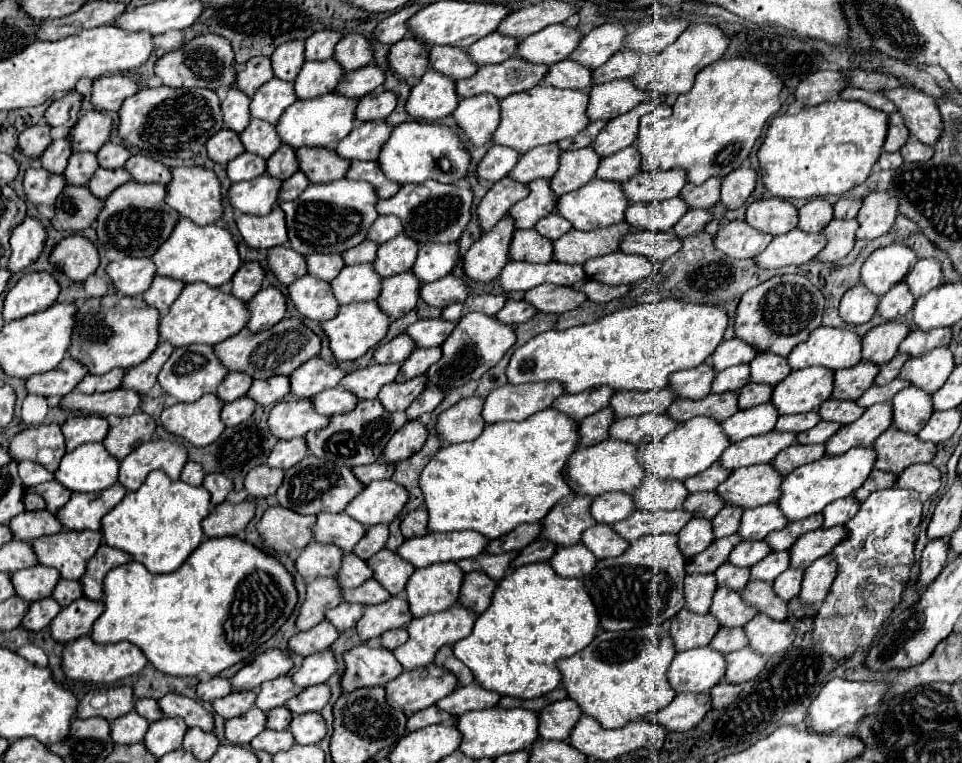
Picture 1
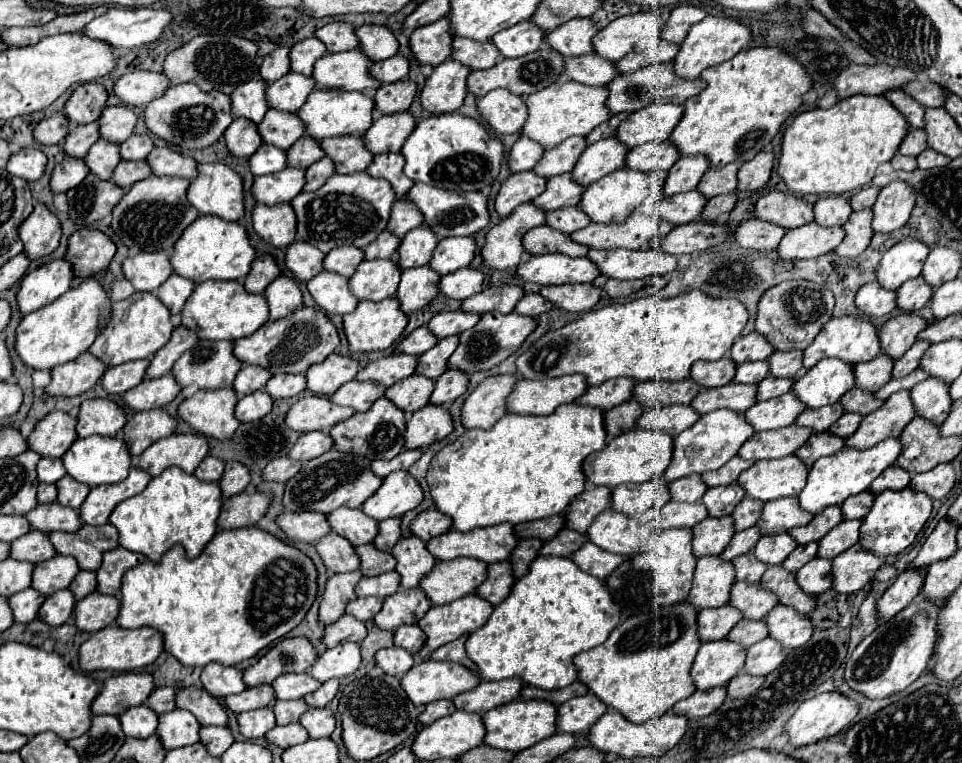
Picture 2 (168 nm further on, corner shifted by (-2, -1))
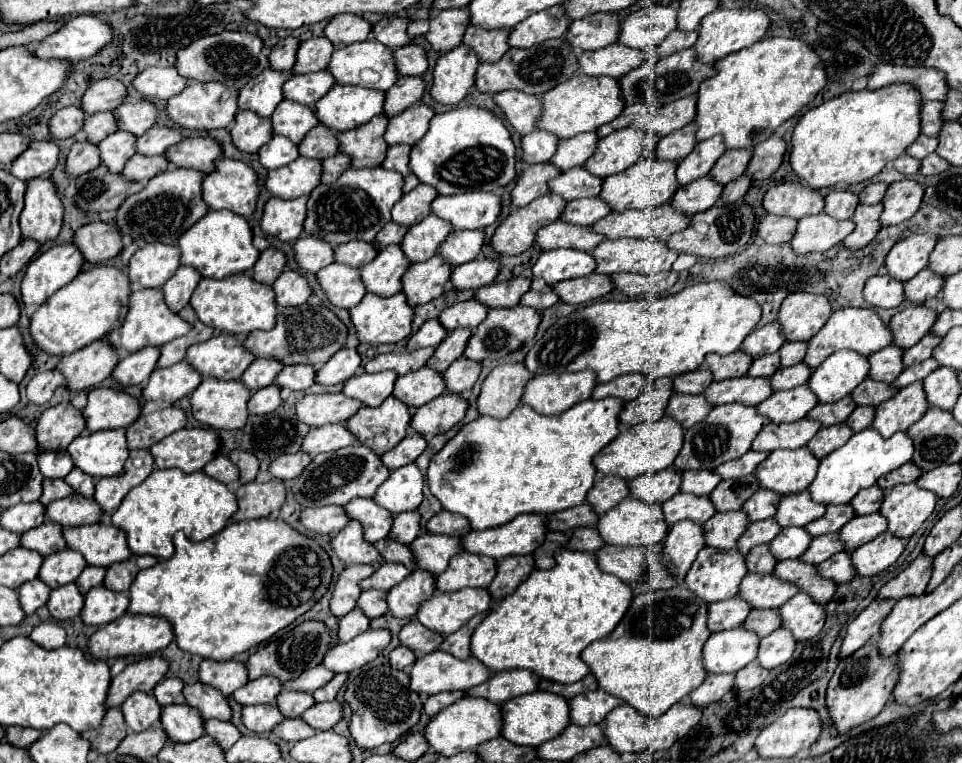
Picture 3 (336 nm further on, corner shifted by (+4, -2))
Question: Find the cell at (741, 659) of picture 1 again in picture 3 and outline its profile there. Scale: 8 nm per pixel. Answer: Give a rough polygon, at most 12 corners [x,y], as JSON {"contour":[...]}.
{"contour":[[788,628],[762,638],[760,666],[766,670],[784,664],[798,642]]}

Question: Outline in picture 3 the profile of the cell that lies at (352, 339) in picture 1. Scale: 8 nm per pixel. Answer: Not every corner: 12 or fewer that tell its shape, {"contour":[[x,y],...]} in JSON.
{"contour":[[404,292],[366,294],[350,310],[360,342],[410,336],[414,308]]}

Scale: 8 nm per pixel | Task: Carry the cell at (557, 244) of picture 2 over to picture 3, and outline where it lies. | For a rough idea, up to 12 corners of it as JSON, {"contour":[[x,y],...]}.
{"contour":[[554,222],[538,230],[542,250],[592,252],[604,236],[590,226]]}

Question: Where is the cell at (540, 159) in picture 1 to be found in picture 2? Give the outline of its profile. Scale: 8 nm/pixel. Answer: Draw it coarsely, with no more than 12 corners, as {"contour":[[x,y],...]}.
{"contour":[[568,137],[544,151],[534,173],[548,179],[572,171],[586,147]]}

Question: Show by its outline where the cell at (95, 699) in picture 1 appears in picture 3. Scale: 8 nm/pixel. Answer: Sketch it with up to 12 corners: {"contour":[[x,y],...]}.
{"contour":[[142,658],[112,678],[108,706],[136,690],[152,692],[166,676],[166,658]]}

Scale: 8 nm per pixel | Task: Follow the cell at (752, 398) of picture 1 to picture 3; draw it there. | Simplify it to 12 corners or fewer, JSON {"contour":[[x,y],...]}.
{"contour":[[800,362],[776,370],[770,380],[774,390],[806,384],[812,370]]}

